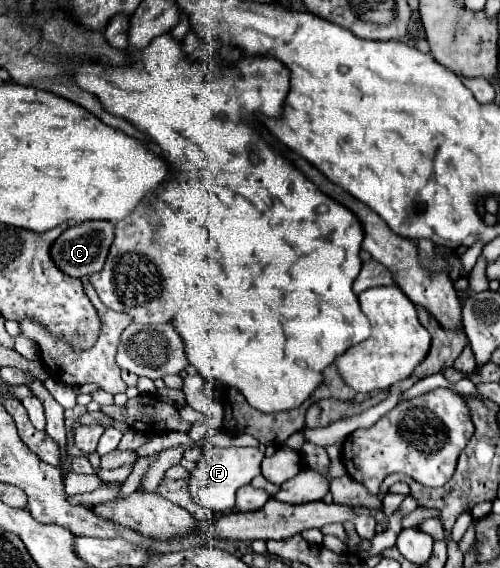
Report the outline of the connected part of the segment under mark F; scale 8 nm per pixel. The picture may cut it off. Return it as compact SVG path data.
M204 445L202 457L196 463L196 469L190 473L188 489L192 493L192 499L210 509L210 511L232 511L236 501L236 491L242 485L248 485L256 475L260 475L260 463L265 454L260 453L257 447L216 447L216 445Z

